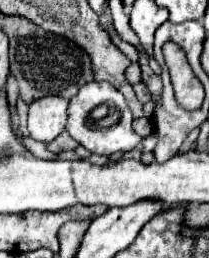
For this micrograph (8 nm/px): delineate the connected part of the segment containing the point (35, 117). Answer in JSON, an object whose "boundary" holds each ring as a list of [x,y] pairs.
{"boundary":[[[43,97],[29,105],[29,135],[35,141],[51,143],[59,133],[63,133],[67,123],[67,105],[63,97]]]}

